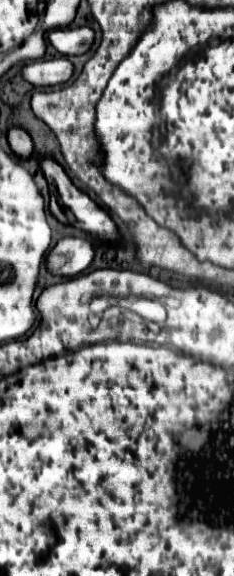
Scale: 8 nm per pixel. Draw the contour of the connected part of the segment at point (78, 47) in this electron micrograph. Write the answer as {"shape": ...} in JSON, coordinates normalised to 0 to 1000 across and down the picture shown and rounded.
{"shape":[[[269,47],[209,57],[209,75],[269,95],[355,95],[389,85],[406,54],[389,47]]]}

